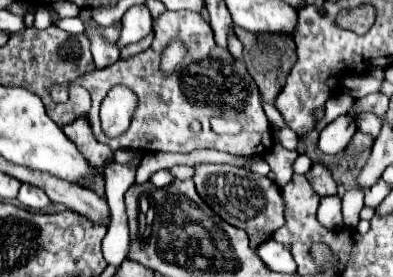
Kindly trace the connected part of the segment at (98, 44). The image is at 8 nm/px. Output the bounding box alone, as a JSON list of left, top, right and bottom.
[90,30,120,68]

